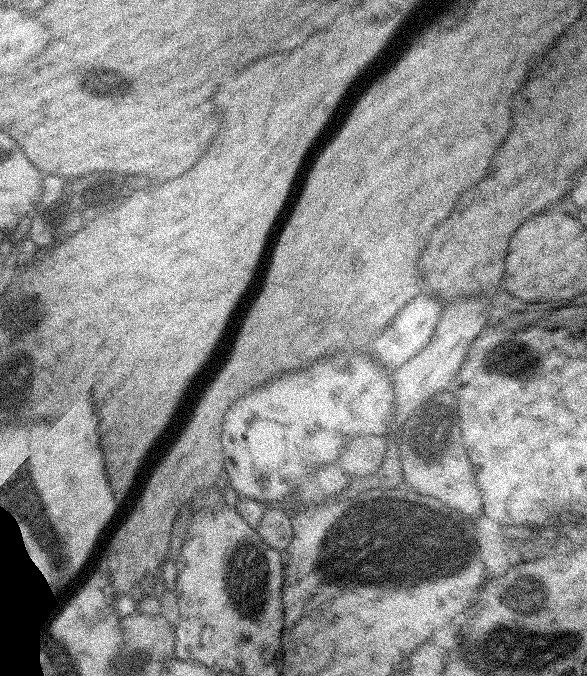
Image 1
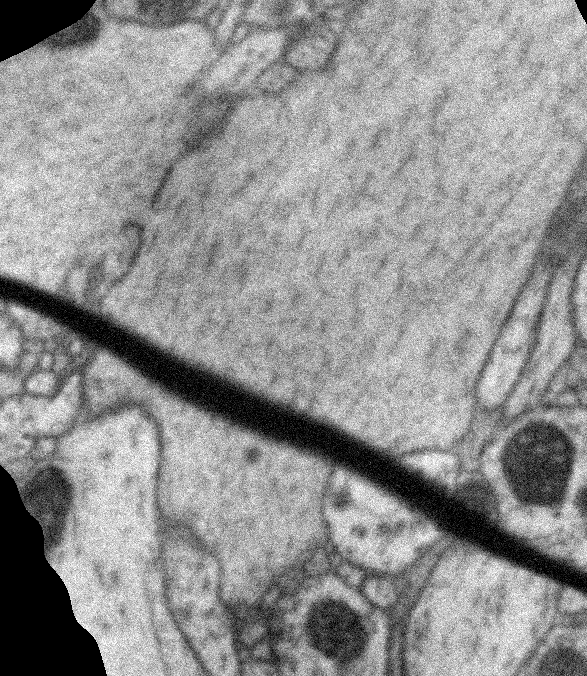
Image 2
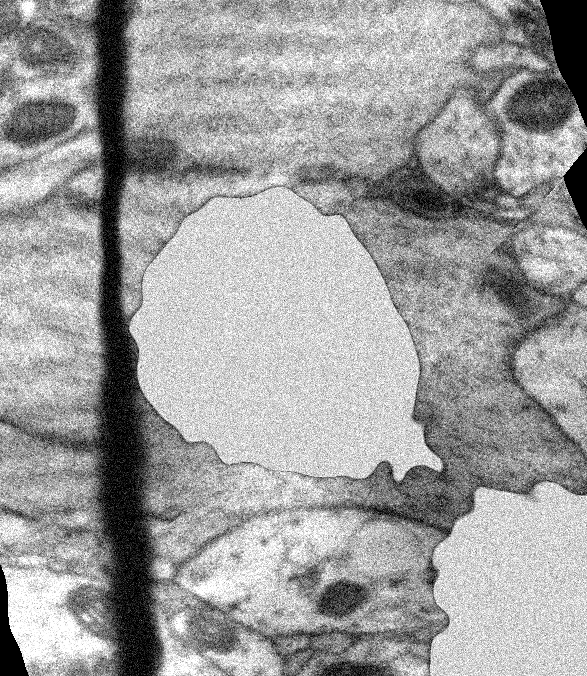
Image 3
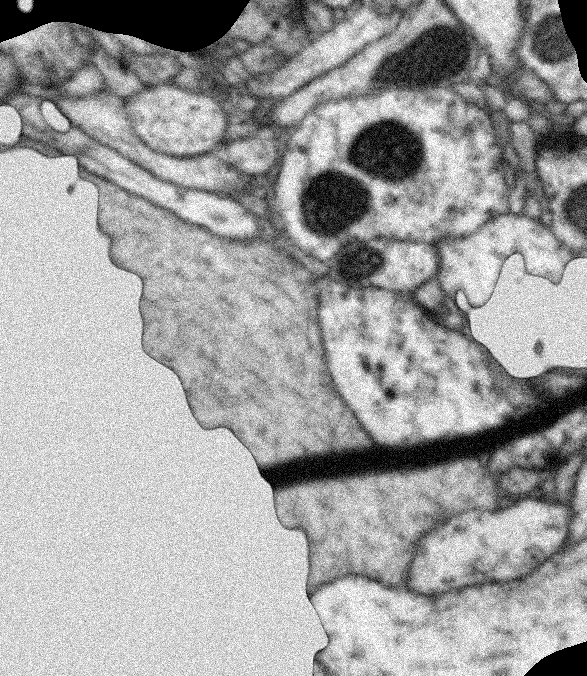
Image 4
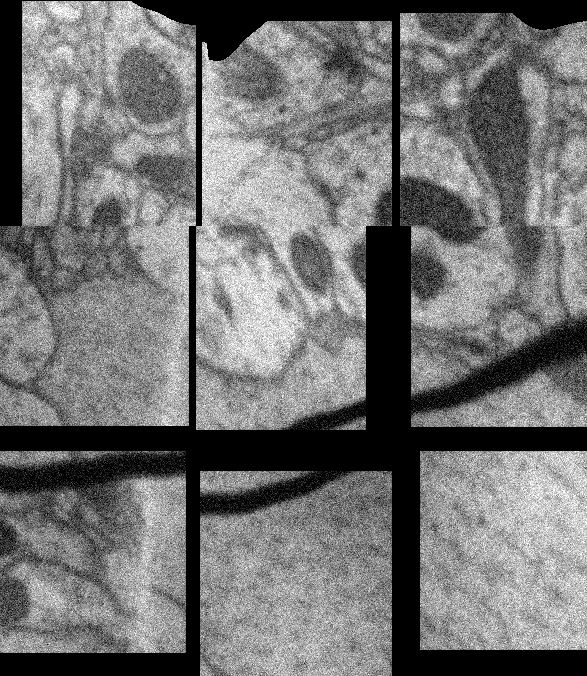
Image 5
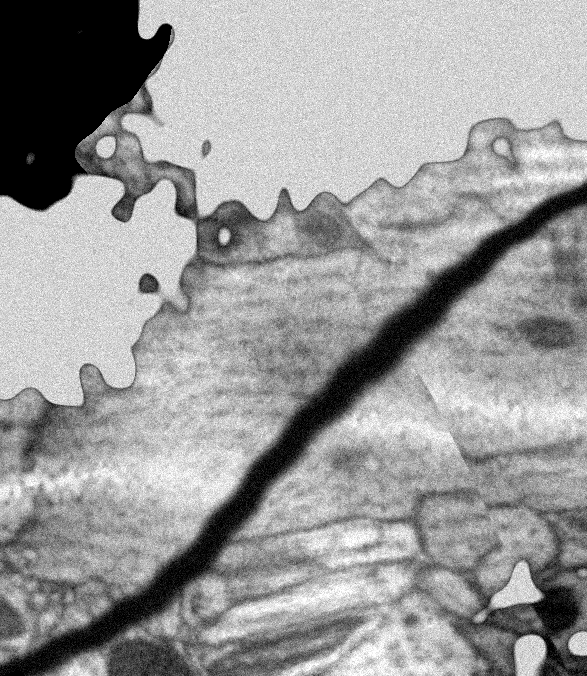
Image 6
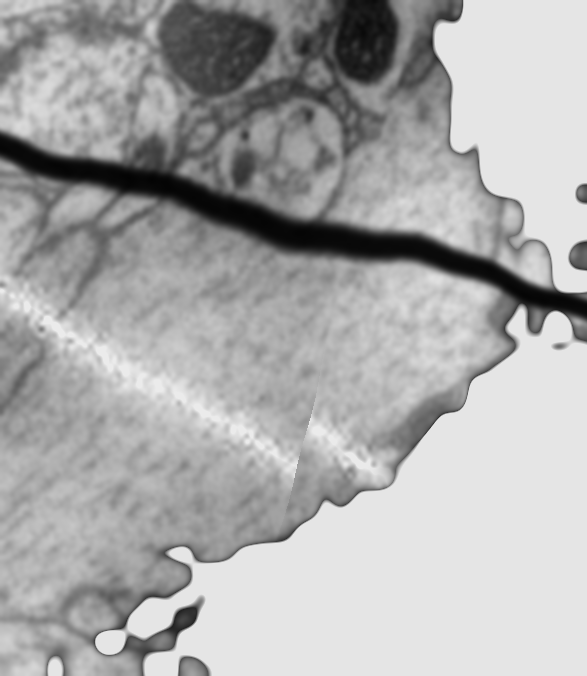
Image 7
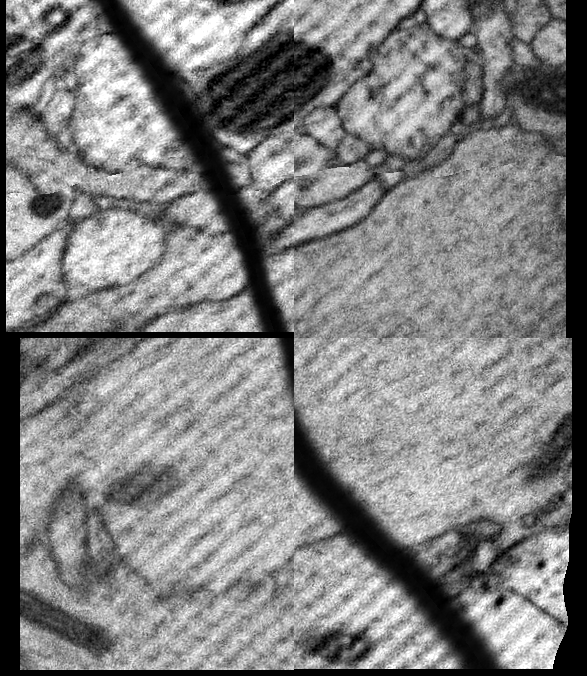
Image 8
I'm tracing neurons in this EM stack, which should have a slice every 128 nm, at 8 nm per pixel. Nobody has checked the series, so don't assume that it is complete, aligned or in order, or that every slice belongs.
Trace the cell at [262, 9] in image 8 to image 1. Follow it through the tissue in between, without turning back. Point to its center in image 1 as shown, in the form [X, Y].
[551, 623]

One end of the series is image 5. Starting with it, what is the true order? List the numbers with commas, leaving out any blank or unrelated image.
5, 4, 2, 3, 7, 1, 6, 8

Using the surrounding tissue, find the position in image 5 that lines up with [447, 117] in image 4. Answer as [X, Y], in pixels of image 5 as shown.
[432, 146]

